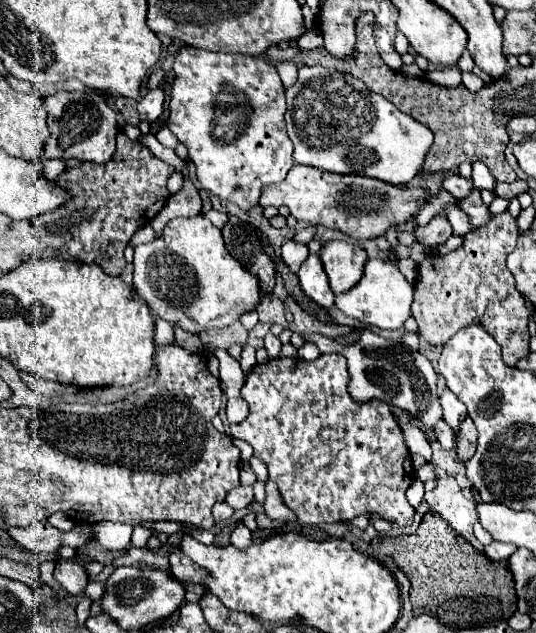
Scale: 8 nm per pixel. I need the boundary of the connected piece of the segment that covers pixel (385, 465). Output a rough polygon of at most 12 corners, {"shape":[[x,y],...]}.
{"shape":[[346,357],[248,373],[230,433],[302,523],[402,528],[416,475]]}

